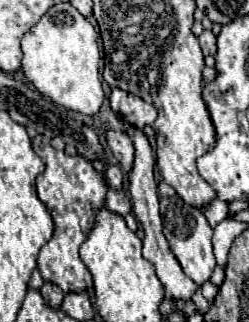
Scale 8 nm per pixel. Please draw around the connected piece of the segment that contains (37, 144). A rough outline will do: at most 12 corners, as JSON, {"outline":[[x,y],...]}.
{"outline":[[43,134],[37,194],[55,222],[39,252],[45,282],[65,294],[93,288],[79,246],[105,204],[89,160]]}

